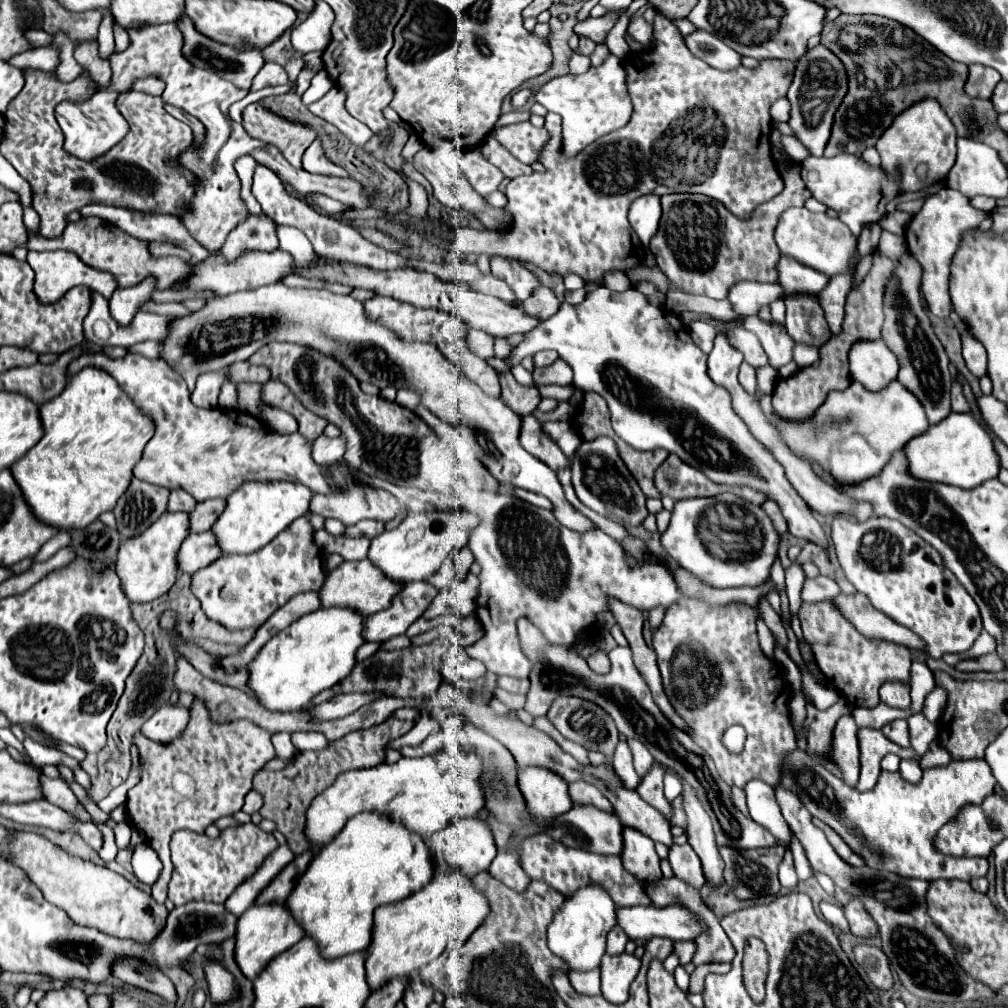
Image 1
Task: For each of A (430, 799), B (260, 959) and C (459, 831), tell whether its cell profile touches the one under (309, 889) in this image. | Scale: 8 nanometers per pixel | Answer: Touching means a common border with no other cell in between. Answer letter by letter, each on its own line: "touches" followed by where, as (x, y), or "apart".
A: touches (382, 814)
B: touches (295, 918)
C: touches (430, 853)

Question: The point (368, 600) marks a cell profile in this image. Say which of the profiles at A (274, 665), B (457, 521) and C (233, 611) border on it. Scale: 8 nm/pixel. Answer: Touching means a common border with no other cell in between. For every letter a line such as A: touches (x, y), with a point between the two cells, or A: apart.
A: touches (346, 607)
B: touches (384, 571)
C: touches (324, 581)

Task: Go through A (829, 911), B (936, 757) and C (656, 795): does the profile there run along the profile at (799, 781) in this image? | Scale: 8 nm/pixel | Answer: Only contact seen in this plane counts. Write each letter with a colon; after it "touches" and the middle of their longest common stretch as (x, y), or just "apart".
A: apart
B: touches (939, 766)
C: apart

